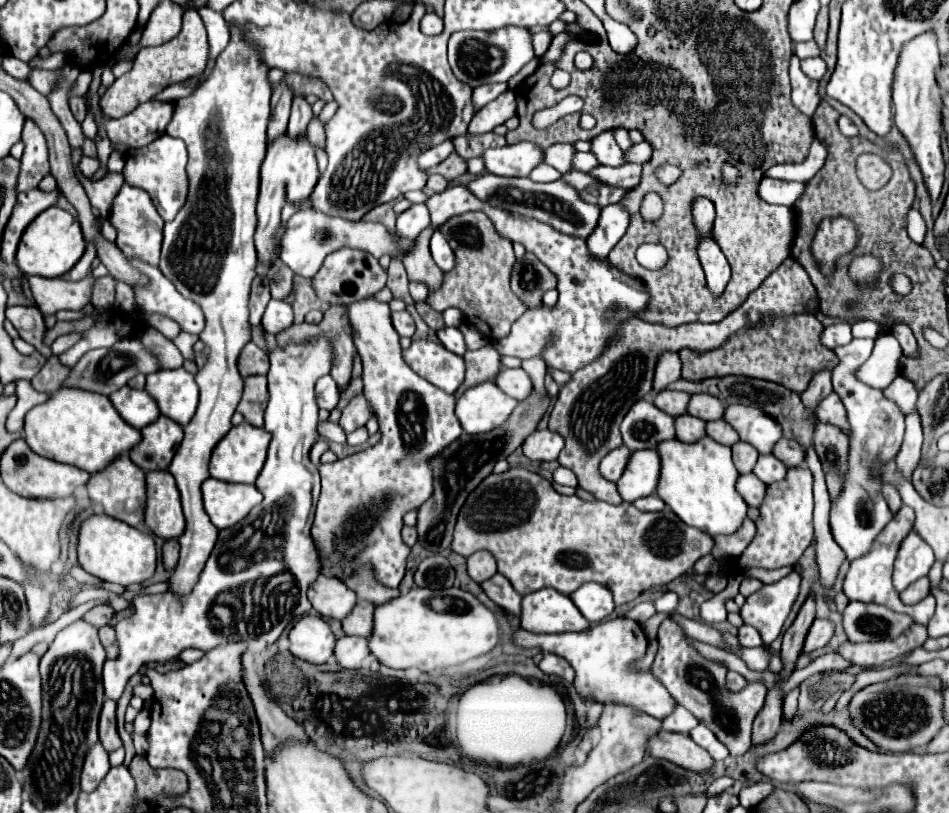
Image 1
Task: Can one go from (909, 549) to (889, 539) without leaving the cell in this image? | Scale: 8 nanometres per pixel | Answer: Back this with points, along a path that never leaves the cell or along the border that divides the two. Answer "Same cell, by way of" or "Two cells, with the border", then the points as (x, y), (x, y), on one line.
Two cells, with the border (899, 593), (896, 592), (892, 582), (893, 565), (897, 558), (900, 544), (913, 529)

